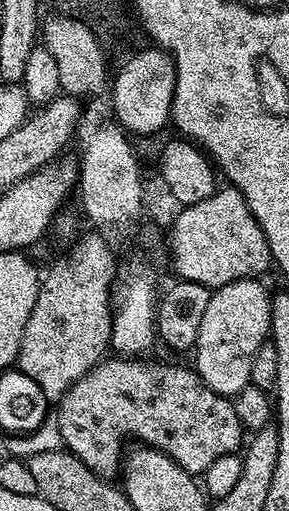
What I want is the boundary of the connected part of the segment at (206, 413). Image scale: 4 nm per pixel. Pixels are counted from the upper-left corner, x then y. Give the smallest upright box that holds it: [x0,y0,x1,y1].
[57,359,245,478]

